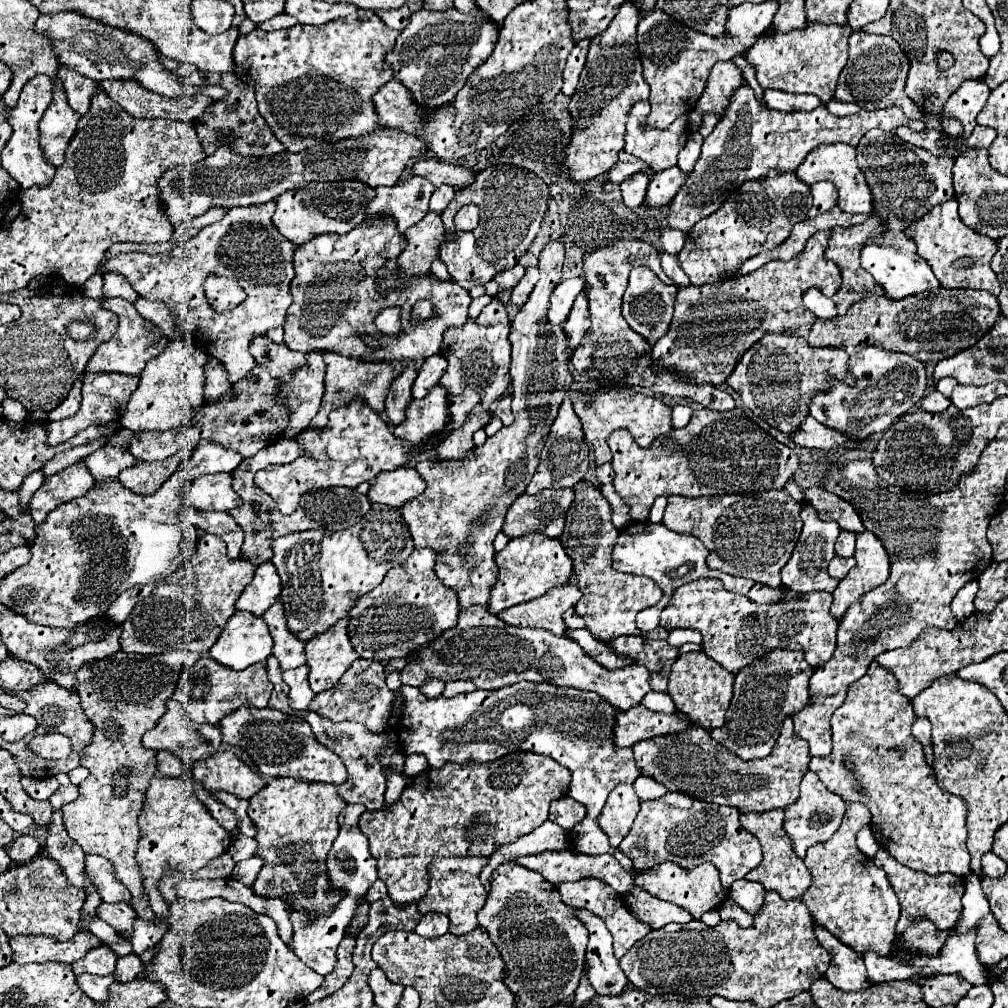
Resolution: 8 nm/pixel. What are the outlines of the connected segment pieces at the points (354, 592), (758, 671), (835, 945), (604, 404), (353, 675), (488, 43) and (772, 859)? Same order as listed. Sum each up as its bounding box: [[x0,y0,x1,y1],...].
[[272,509,414,641],[710,647,814,759],[814,923,868,991],[570,387,672,465],[308,659,394,733],[386,7,498,111],[740,809,812,901]]

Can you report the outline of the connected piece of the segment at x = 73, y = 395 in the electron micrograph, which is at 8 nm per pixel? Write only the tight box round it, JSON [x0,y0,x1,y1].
[48,379,82,421]

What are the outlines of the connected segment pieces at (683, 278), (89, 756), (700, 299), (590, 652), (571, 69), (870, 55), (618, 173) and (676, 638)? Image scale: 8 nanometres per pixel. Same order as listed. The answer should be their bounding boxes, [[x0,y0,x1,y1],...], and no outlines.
[[660,251,690,285],[62,649,202,921],[652,231,840,387],[566,629,630,669],[562,41,590,95],[834,31,922,119],[608,151,654,185],[668,629,702,647]]

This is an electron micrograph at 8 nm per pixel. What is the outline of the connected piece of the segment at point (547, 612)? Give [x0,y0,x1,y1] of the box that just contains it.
[498,583,580,635]

